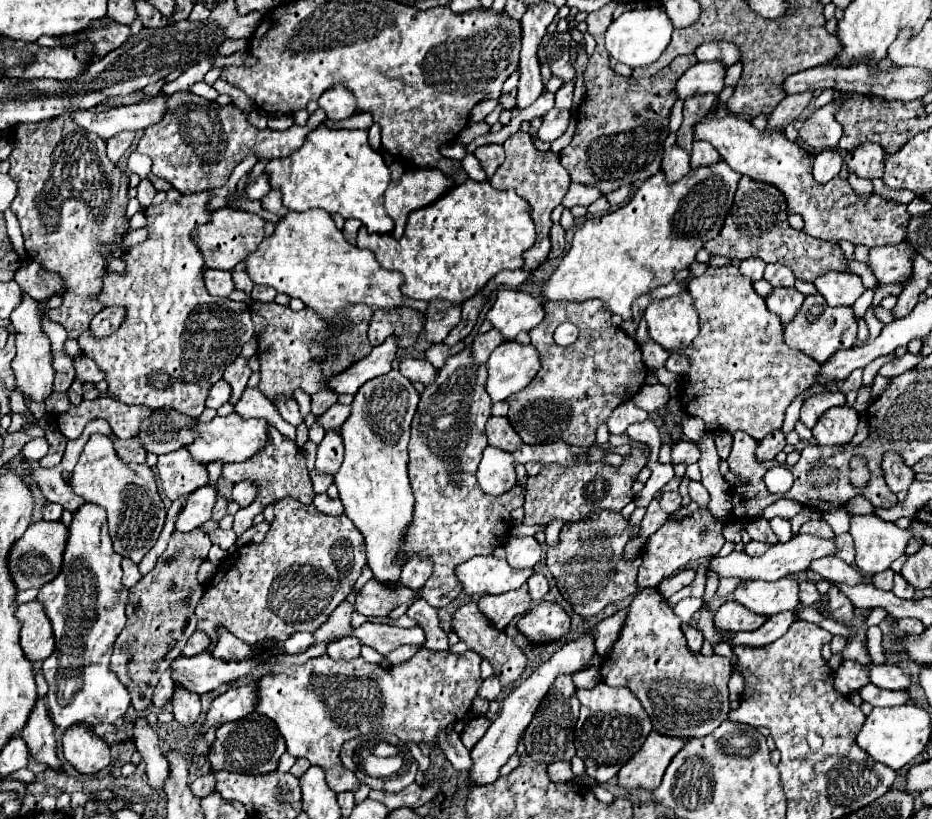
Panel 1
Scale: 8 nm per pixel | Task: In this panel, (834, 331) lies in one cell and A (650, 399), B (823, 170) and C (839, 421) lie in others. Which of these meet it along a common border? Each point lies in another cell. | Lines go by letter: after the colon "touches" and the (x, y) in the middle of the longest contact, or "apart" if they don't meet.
A: apart
B: apart
C: apart

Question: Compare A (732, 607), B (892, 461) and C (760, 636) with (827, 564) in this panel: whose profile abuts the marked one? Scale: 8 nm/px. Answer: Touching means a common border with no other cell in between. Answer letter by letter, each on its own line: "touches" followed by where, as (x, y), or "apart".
A: apart
B: apart
C: apart

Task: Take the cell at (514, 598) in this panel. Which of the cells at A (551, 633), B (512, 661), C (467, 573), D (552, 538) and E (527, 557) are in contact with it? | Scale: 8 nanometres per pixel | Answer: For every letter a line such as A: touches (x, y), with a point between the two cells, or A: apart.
A: touches (525, 612)
B: touches (487, 620)
C: touches (504, 591)
D: apart
E: apart

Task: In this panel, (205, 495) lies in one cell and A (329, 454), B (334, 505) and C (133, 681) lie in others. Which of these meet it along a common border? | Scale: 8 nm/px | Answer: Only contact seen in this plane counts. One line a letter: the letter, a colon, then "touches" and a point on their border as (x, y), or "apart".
A: apart
B: apart
C: touches (188, 531)

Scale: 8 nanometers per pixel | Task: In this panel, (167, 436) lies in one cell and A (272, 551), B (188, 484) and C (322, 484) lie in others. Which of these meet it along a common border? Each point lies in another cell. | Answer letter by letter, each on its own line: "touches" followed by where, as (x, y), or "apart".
A: apart
B: touches (172, 451)
C: apart

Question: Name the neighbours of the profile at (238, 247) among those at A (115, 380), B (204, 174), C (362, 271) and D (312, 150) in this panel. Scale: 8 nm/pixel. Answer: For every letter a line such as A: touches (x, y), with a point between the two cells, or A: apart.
A: touches (195, 242)
B: apart
C: touches (255, 250)
D: apart

